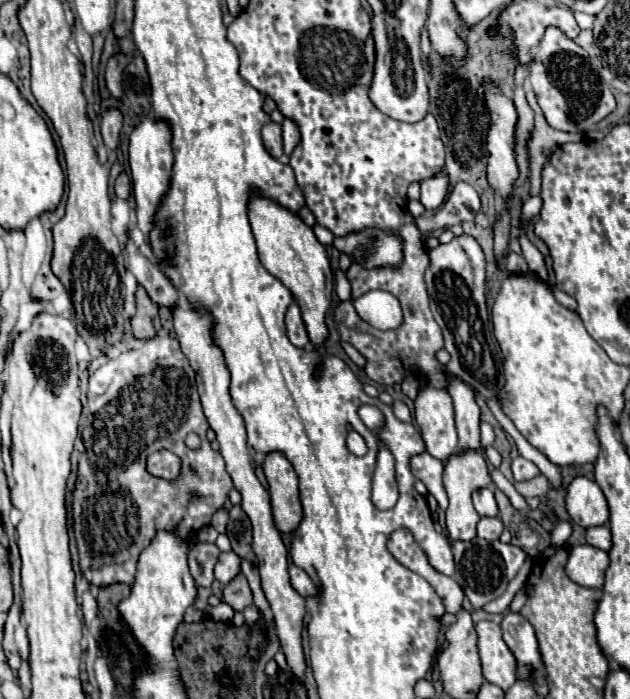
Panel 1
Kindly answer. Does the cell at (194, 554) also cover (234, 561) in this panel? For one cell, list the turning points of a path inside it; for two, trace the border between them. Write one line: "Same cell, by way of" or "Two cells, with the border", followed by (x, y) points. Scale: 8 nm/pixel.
Two cells, with the border (216, 584), (214, 576), (215, 565), (221, 553)

